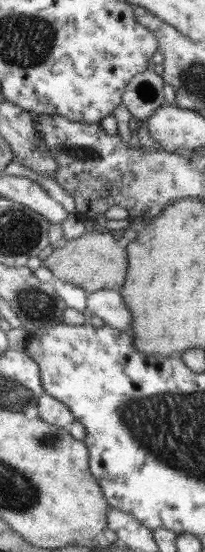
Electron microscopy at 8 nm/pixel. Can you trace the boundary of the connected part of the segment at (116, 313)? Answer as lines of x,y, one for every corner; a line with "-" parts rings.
118,290
88,291
85,307
91,311
91,315
100,317
105,325
118,330
128,331
133,321

